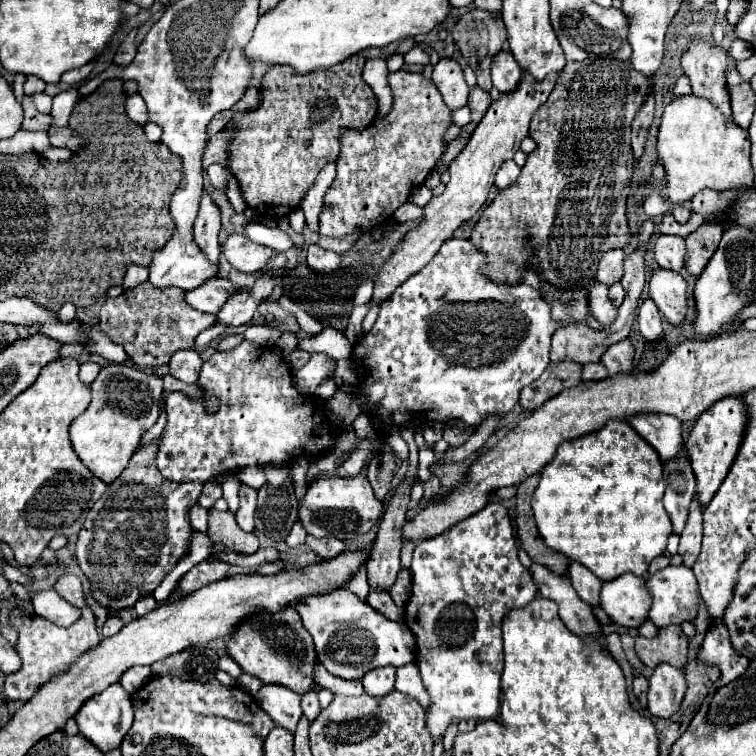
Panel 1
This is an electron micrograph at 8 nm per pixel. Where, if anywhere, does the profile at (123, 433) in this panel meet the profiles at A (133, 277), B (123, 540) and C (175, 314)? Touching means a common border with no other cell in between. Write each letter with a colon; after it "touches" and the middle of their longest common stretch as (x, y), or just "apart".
A: apart
B: touches (124, 469)
C: touches (138, 366)

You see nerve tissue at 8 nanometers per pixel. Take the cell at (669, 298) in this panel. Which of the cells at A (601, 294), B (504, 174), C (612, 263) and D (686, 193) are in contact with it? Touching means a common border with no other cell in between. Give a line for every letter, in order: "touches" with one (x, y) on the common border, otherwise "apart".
A: apart
B: apart
C: apart
D: apart

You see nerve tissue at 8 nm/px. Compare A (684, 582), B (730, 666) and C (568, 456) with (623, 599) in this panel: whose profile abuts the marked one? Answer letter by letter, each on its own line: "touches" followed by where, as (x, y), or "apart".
A: touches (650, 596)
B: apart
C: touches (624, 573)

